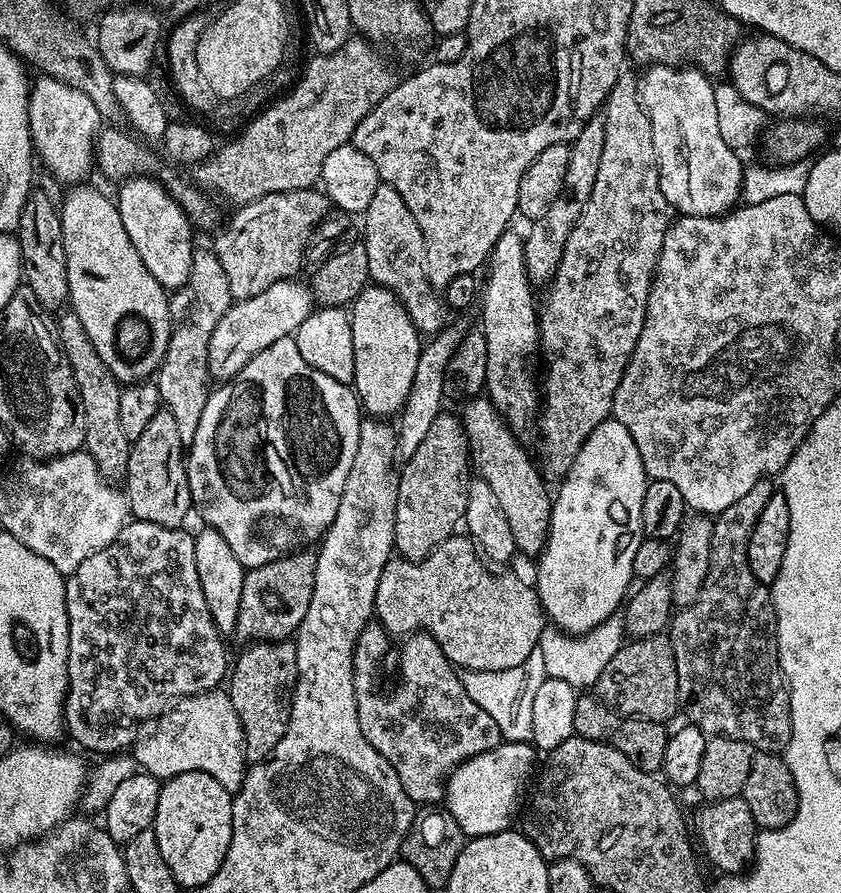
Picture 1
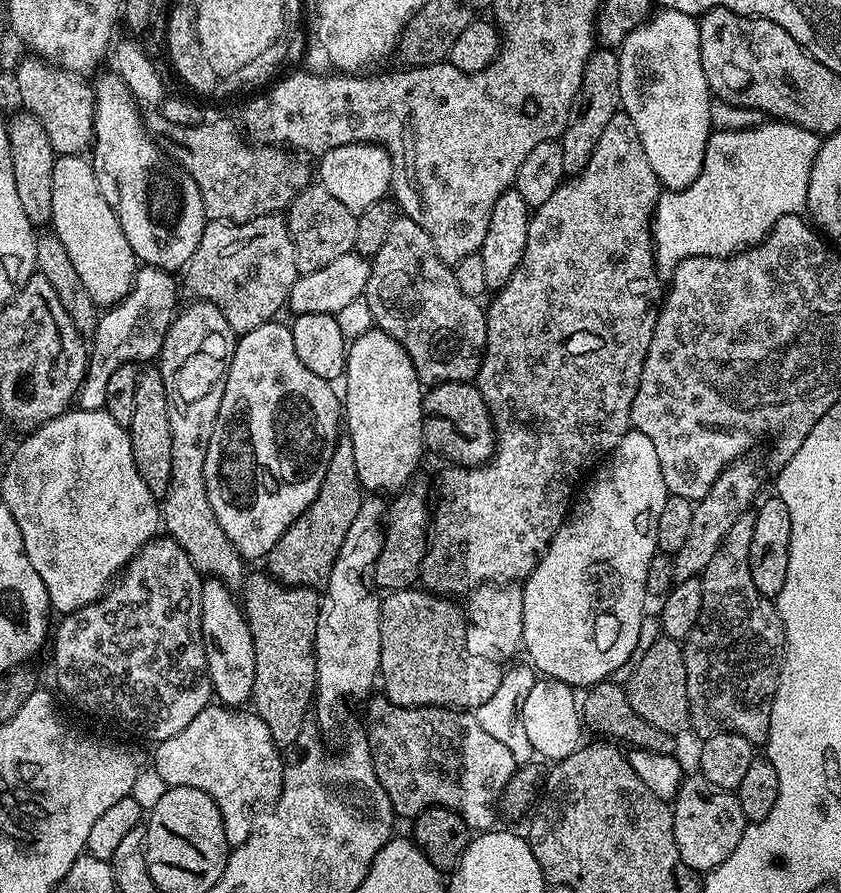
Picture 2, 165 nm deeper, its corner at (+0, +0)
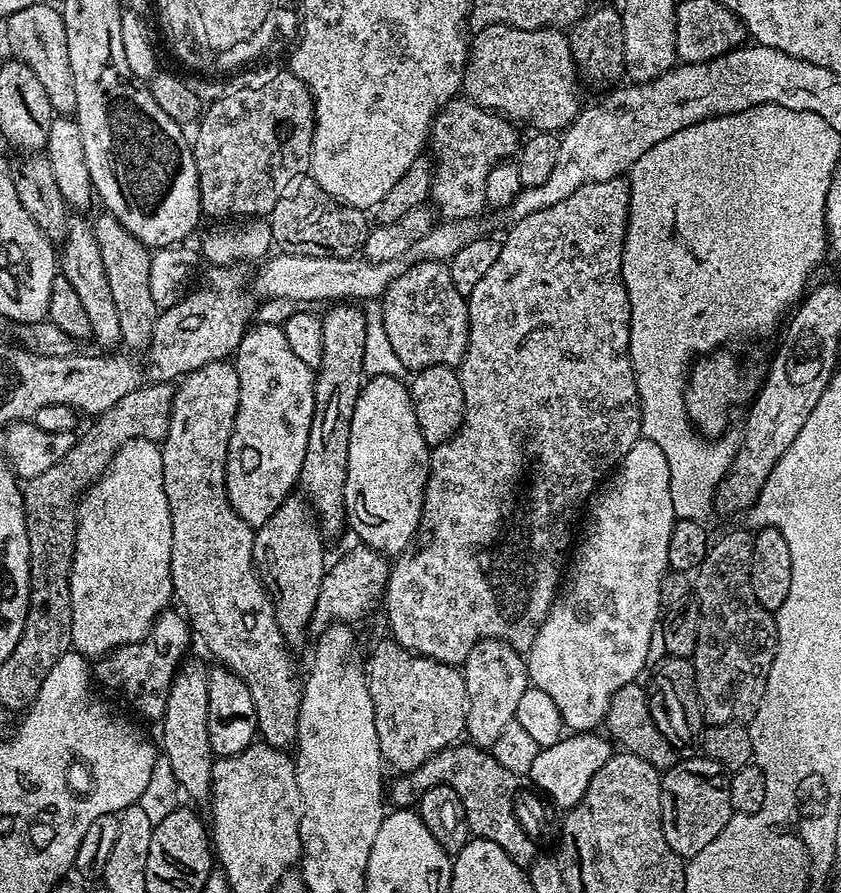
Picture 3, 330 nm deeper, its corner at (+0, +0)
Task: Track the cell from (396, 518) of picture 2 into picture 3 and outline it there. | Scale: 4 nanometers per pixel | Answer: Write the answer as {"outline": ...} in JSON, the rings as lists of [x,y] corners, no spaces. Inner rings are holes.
{"outline":[[[363,542],[357,543],[357,545],[357,548],[350,549],[333,568],[331,565],[324,573],[322,590],[318,594],[316,603],[316,616],[324,619],[324,622],[336,617],[348,622],[360,620],[375,610],[379,600],[381,603],[385,599],[390,571],[389,557],[368,547]]]}

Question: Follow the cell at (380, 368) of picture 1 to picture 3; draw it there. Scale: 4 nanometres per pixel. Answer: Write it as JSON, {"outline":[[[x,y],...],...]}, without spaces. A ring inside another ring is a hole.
{"outline":[[[374,376],[360,389],[360,397],[354,406],[354,418],[350,422],[350,446],[348,447],[348,465],[346,466],[346,486],[344,487],[344,514],[349,529],[360,535],[359,539],[368,547],[376,549],[381,554],[399,554],[413,543],[416,527],[420,525],[420,515],[424,509],[424,487],[428,481],[428,462],[430,446],[425,442],[422,430],[418,426],[416,406],[412,403],[409,385],[403,379],[395,376]]]}

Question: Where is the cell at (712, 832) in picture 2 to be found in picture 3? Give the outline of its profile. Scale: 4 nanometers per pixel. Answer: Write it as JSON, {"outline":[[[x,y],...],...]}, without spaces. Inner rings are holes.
{"outline":[[[703,754],[692,756],[689,760],[677,759],[673,768],[667,769],[660,778],[660,805],[662,806],[662,830],[666,834],[666,842],[675,850],[681,858],[697,856],[728,824],[729,818],[734,814],[732,807],[732,795],[730,786],[732,781],[729,773],[718,761],[709,760]]]}

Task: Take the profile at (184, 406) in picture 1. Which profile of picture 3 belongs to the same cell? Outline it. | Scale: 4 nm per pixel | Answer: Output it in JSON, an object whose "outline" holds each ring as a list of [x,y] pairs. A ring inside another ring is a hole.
{"outline":[[[214,360],[209,364],[202,366],[187,373],[175,385],[172,394],[172,413],[168,423],[168,432],[164,435],[160,453],[162,454],[162,470],[164,471],[164,489],[166,490],[166,502],[170,506],[170,526],[172,527],[172,549],[170,550],[170,574],[172,575],[172,590],[175,599],[180,600],[179,607],[186,617],[191,631],[197,637],[204,639],[204,644],[217,656],[219,663],[227,668],[229,672],[238,674],[242,682],[250,690],[250,698],[254,698],[254,710],[258,714],[269,712],[268,720],[261,719],[258,724],[258,736],[265,744],[272,748],[283,749],[284,732],[294,734],[298,730],[298,714],[300,713],[300,694],[302,691],[301,677],[296,677],[296,668],[292,665],[292,660],[288,657],[290,652],[289,645],[284,642],[284,635],[276,621],[276,611],[272,605],[272,600],[268,597],[268,591],[264,588],[264,583],[260,581],[260,575],[256,573],[254,566],[254,529],[252,525],[247,524],[230,506],[228,501],[228,491],[224,483],[226,482],[226,458],[228,457],[228,439],[232,436],[232,427],[236,421],[236,411],[240,405],[240,387],[238,386],[238,374],[236,373],[235,363],[228,360]]]}

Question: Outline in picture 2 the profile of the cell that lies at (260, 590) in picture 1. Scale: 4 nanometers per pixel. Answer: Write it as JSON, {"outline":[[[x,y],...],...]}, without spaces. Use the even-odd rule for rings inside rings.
{"outline":[[[344,434],[337,439],[330,454],[330,462],[326,466],[322,484],[318,486],[318,494],[314,494],[314,502],[310,502],[308,509],[289,526],[286,534],[282,534],[282,538],[278,538],[278,542],[268,552],[268,575],[294,588],[323,589],[330,578],[330,570],[334,570],[334,558],[338,558],[342,538],[346,538],[346,530],[350,530],[350,525],[358,515],[361,499],[358,468],[354,466],[354,446],[348,435]]]}

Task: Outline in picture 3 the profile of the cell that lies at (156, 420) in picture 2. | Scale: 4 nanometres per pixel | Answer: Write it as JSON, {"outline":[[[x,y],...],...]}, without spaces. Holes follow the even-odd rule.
{"outline":[[[101,214],[96,222],[94,220],[93,232],[98,250],[102,250],[102,266],[106,266],[106,279],[110,282],[114,307],[118,309],[118,326],[123,347],[128,347],[129,353],[143,353],[152,341],[158,315],[156,304],[150,296],[150,264],[153,253],[113,216]]]}

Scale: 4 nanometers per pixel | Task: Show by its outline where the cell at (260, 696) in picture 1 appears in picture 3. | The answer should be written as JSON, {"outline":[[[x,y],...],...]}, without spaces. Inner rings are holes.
{"outline":[[[287,496],[270,514],[270,518],[254,532],[254,566],[276,611],[276,621],[289,646],[304,640],[308,623],[316,616],[318,594],[322,590],[326,563],[320,525],[305,497]]]}

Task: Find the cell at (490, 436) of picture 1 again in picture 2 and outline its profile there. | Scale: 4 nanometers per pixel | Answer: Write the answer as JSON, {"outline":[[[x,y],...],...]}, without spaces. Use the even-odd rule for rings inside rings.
{"outline":[[[450,381],[429,387],[422,396],[422,434],[429,453],[441,452],[447,463],[461,468],[477,468],[496,451],[496,431],[492,415],[475,383]]]}

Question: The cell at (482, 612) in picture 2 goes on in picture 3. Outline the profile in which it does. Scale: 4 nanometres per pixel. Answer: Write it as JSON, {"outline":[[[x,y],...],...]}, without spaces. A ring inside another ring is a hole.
{"outline":[[[488,637],[476,642],[464,660],[462,671],[467,684],[467,737],[477,747],[490,748],[505,726],[513,723],[518,701],[530,687],[527,661],[511,644]]]}

